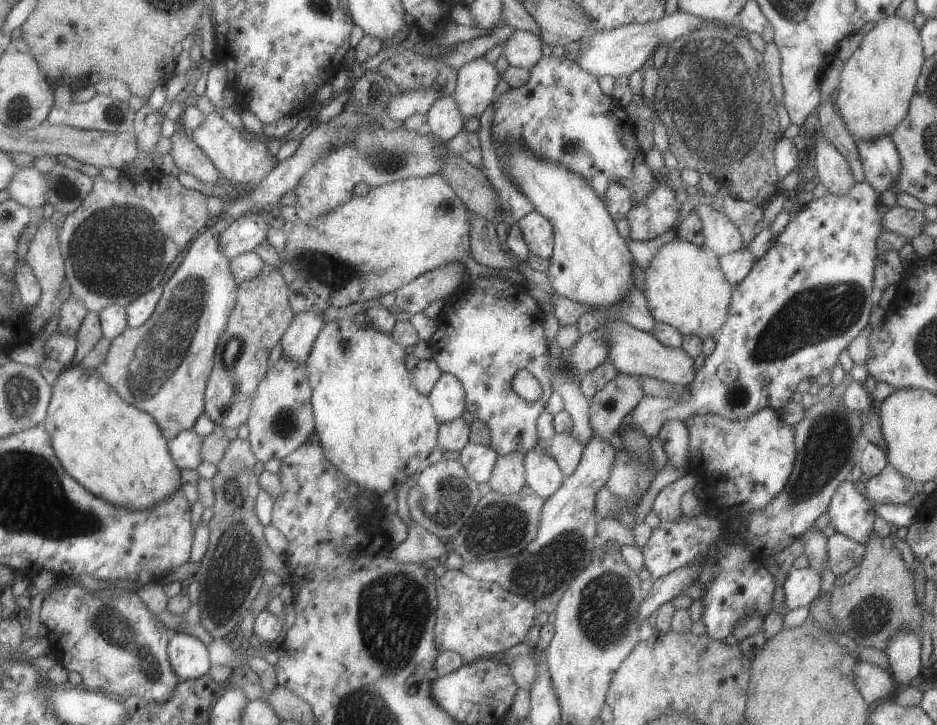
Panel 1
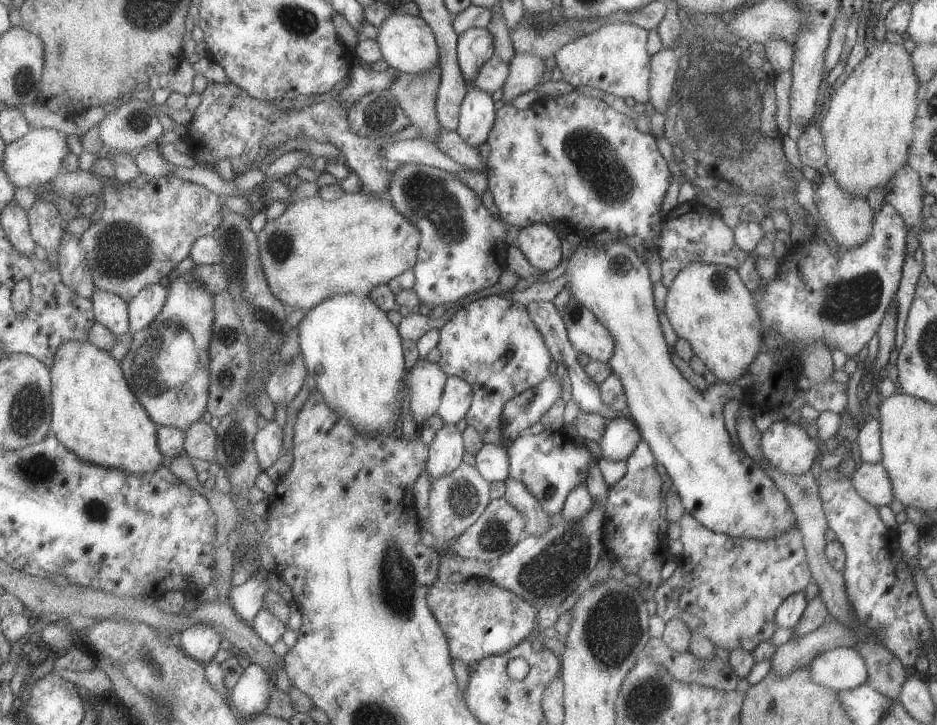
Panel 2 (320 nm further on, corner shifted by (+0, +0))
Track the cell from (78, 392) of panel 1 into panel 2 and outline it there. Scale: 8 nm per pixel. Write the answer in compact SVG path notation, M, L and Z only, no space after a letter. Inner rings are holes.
M72 340L58 350L52 369L52 434L83 460L143 475L167 464L159 448L158 424L131 388L120 360L91 341Z

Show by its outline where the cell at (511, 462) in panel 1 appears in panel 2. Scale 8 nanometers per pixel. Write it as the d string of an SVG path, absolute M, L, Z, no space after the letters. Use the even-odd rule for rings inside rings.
M507 477L505 480L504 499L523 515L523 535L541 536L552 527L551 516L535 500L535 497L521 484L521 482Z

